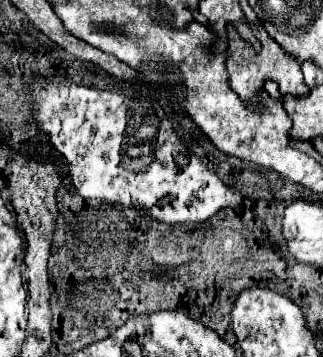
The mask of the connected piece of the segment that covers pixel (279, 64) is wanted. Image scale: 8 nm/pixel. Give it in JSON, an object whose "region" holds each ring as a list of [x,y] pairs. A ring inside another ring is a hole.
{"region":[[[227,27],[227,41],[229,41],[229,55],[227,57],[227,73],[229,73],[229,85],[231,89],[239,95],[241,101],[251,103],[261,91],[263,91],[263,83],[271,77],[271,81],[275,81],[279,85],[281,95],[295,95],[295,97],[305,97],[307,95],[307,85],[303,83],[303,73],[299,63],[293,63],[293,59],[287,59],[287,53],[273,41],[273,39],[263,39],[263,47],[259,53],[253,53],[247,43],[243,39],[239,39],[239,35],[235,35],[235,31],[231,31],[231,27]]]}

